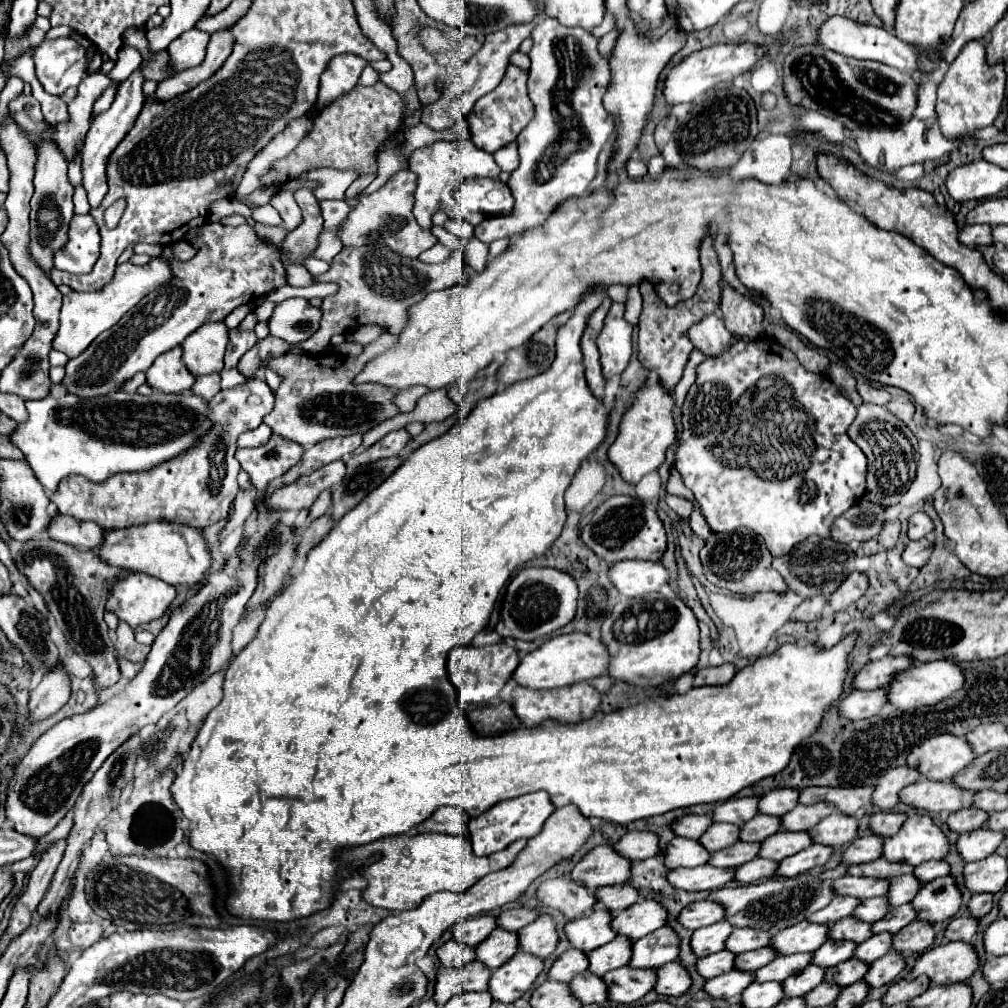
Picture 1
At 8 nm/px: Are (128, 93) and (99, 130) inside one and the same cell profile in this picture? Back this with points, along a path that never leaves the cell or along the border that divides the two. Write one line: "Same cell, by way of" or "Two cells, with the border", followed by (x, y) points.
Same cell, by way of (116, 111)

